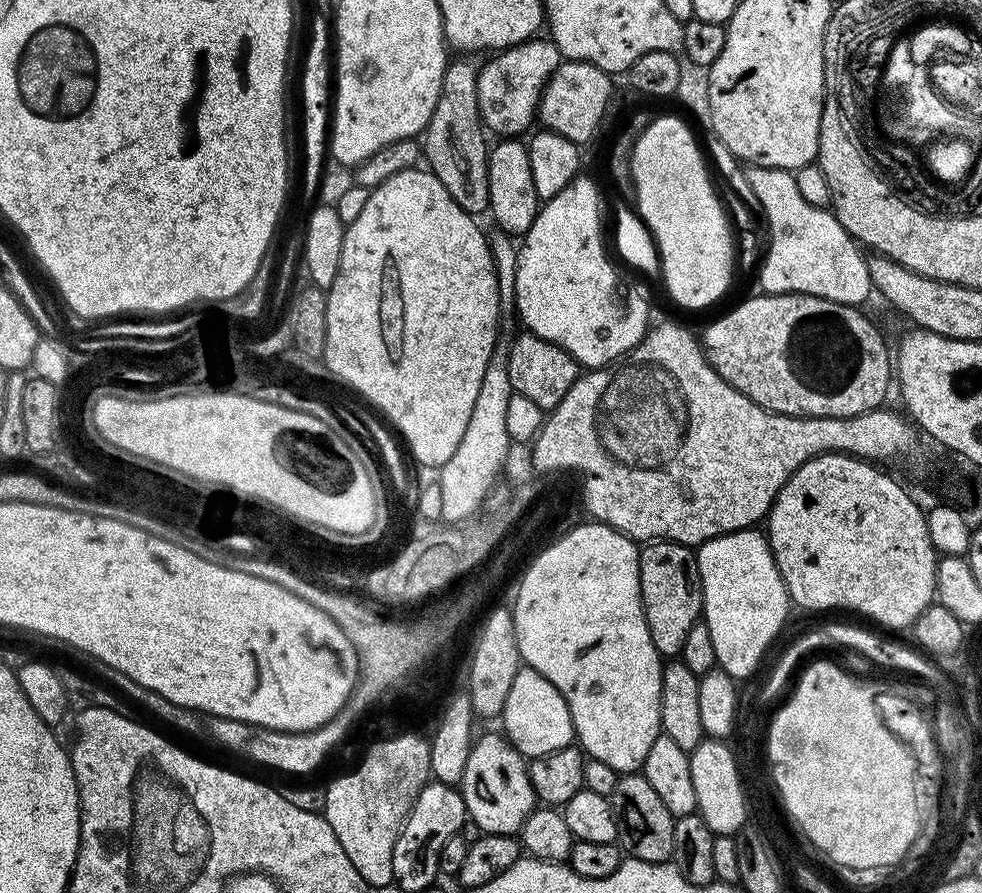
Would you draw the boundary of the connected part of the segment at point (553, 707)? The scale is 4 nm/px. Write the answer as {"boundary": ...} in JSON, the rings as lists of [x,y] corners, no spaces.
{"boundary":[[[527,666],[521,667],[514,678],[514,686],[510,686],[502,723],[508,743],[525,758],[554,754],[569,747],[574,740],[572,715],[566,706],[566,698],[562,698],[562,694],[547,678]]]}

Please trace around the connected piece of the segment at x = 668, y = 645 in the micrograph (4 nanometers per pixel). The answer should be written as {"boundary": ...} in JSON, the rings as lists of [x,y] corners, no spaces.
{"boundary":[[[670,540],[648,542],[640,548],[640,597],[644,607],[646,626],[650,630],[650,638],[660,652],[661,657],[679,657],[690,628],[701,623],[704,610],[704,587],[700,585],[700,571],[696,561],[696,553],[689,545],[674,544]]]}

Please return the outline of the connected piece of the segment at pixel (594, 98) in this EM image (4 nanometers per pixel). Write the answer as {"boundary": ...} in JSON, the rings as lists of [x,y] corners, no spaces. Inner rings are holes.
{"boundary":[[[580,60],[561,63],[558,71],[548,80],[540,96],[538,120],[545,129],[570,138],[575,144],[584,146],[600,128],[600,119],[608,108],[612,96],[613,77],[592,64]]]}

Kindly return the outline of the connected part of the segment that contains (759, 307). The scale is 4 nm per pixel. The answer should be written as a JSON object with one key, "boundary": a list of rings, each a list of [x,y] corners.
{"boundary":[[[782,292],[779,294],[759,294],[741,302],[737,308],[720,316],[702,335],[704,355],[712,364],[712,369],[723,378],[734,390],[738,390],[746,398],[750,398],[758,406],[768,412],[776,412],[780,416],[829,416],[830,418],[846,418],[857,416],[863,412],[874,412],[888,396],[888,387],[894,384],[894,360],[888,356],[888,344],[884,336],[860,313],[859,307],[850,304],[839,304],[821,296],[808,296],[805,292]]]}

